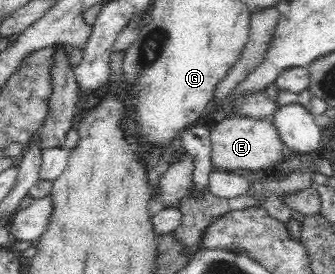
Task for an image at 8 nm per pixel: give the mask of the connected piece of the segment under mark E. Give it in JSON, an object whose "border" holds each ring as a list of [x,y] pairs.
{"border":[[[271,117],[225,118],[210,129],[212,166],[223,171],[267,170],[283,159],[282,139]]]}

